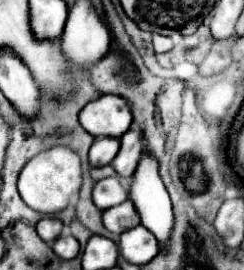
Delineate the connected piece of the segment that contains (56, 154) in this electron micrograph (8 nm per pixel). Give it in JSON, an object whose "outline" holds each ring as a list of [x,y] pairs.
{"outline":[[[52,146],[42,152],[38,152],[32,160],[26,162],[18,176],[18,192],[22,200],[44,214],[56,214],[68,206],[70,194],[78,192],[82,184],[82,170],[80,170],[80,158],[74,150],[68,146]]]}

